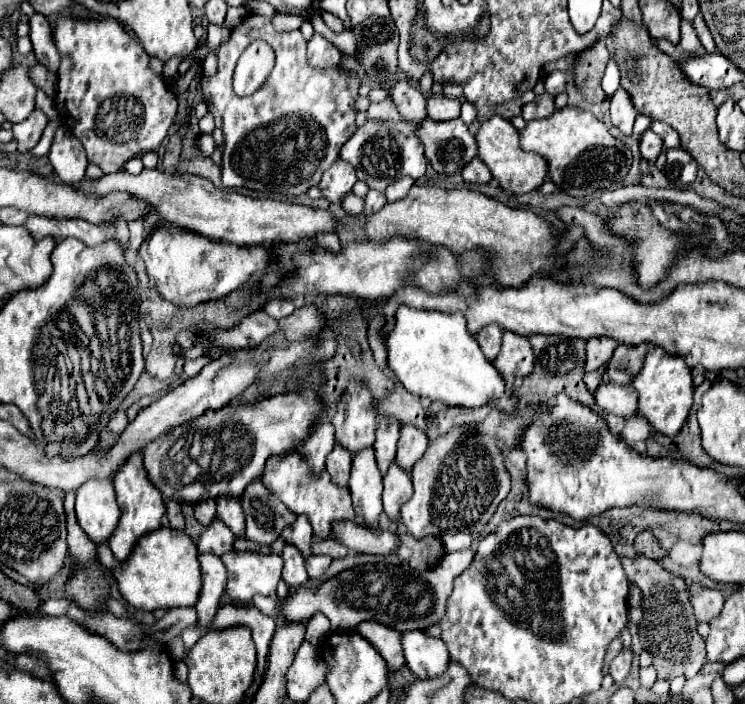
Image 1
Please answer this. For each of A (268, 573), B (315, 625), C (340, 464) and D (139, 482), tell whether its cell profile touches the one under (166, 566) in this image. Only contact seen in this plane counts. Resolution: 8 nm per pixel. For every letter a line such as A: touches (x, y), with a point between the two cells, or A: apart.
A: apart
B: apart
C: apart
D: touches (137, 542)

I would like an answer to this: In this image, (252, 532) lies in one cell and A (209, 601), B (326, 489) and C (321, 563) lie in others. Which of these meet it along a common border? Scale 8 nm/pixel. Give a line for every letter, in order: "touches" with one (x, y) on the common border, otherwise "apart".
A: apart
B: touches (276, 497)
C: apart

